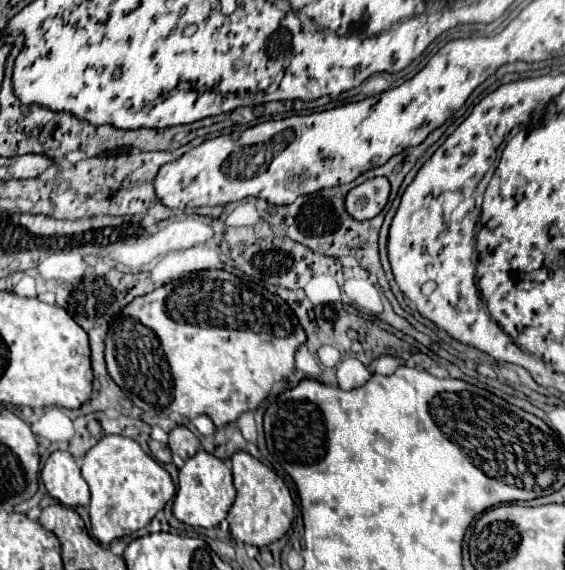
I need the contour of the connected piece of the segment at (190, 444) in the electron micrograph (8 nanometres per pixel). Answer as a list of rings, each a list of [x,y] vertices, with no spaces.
[[[176,426],[168,434],[168,446],[182,460],[188,460],[188,458],[192,458],[198,452],[200,442],[198,442],[198,438],[186,426]]]

